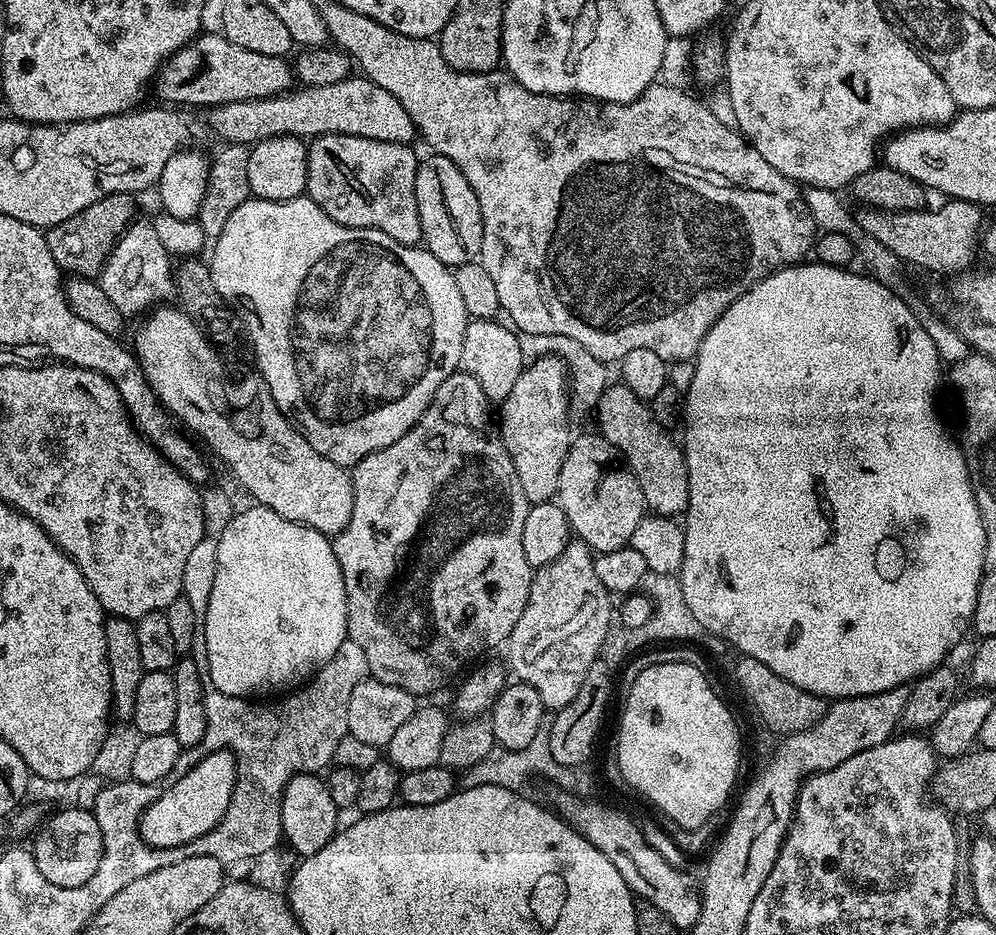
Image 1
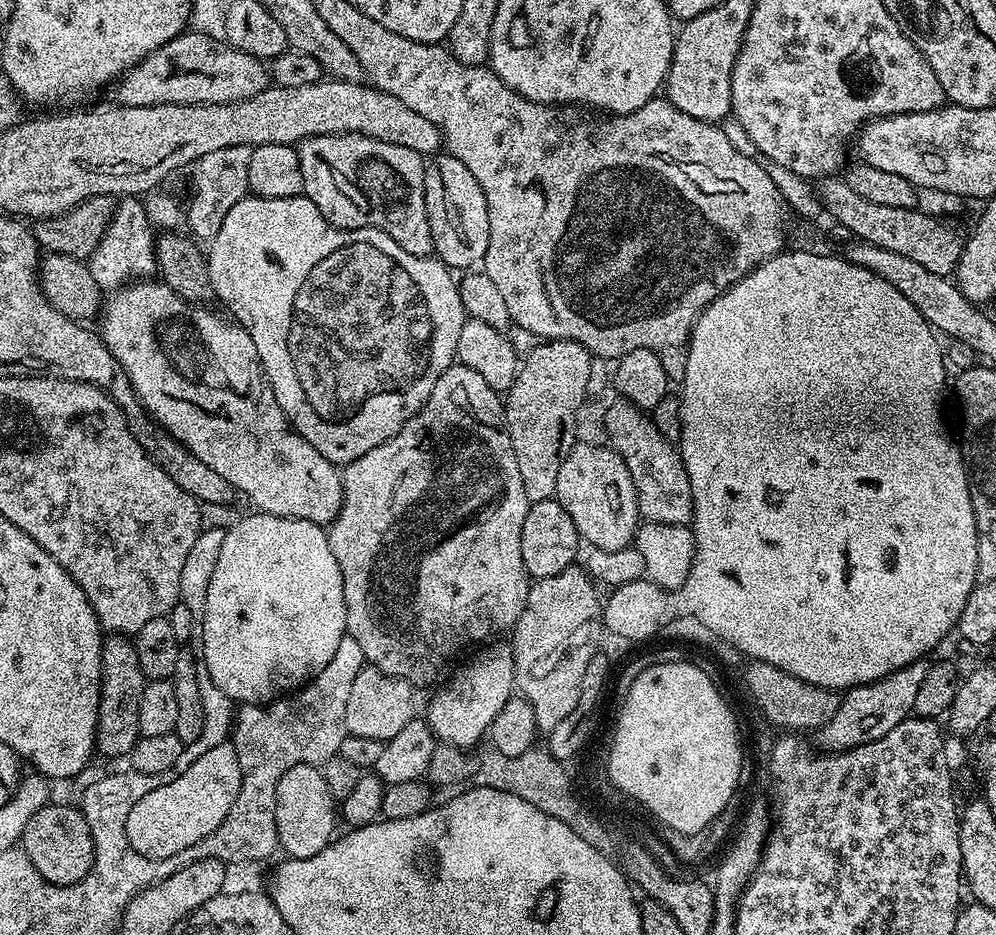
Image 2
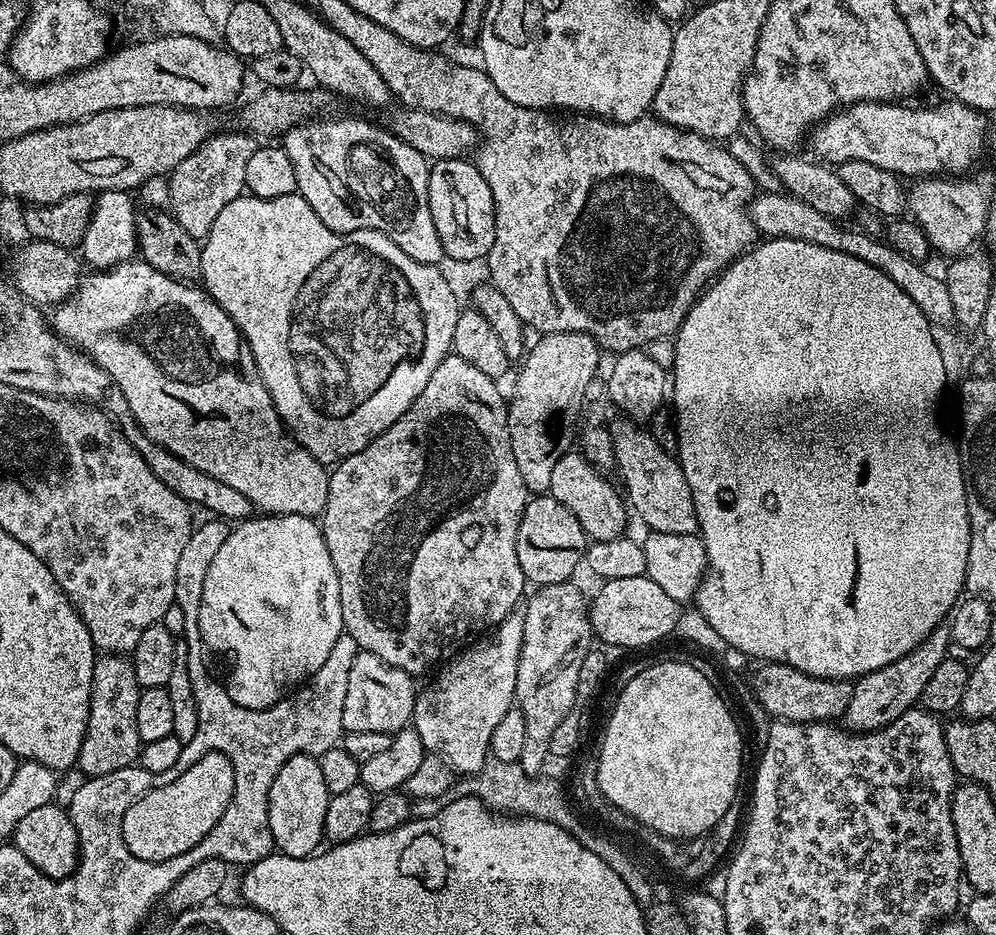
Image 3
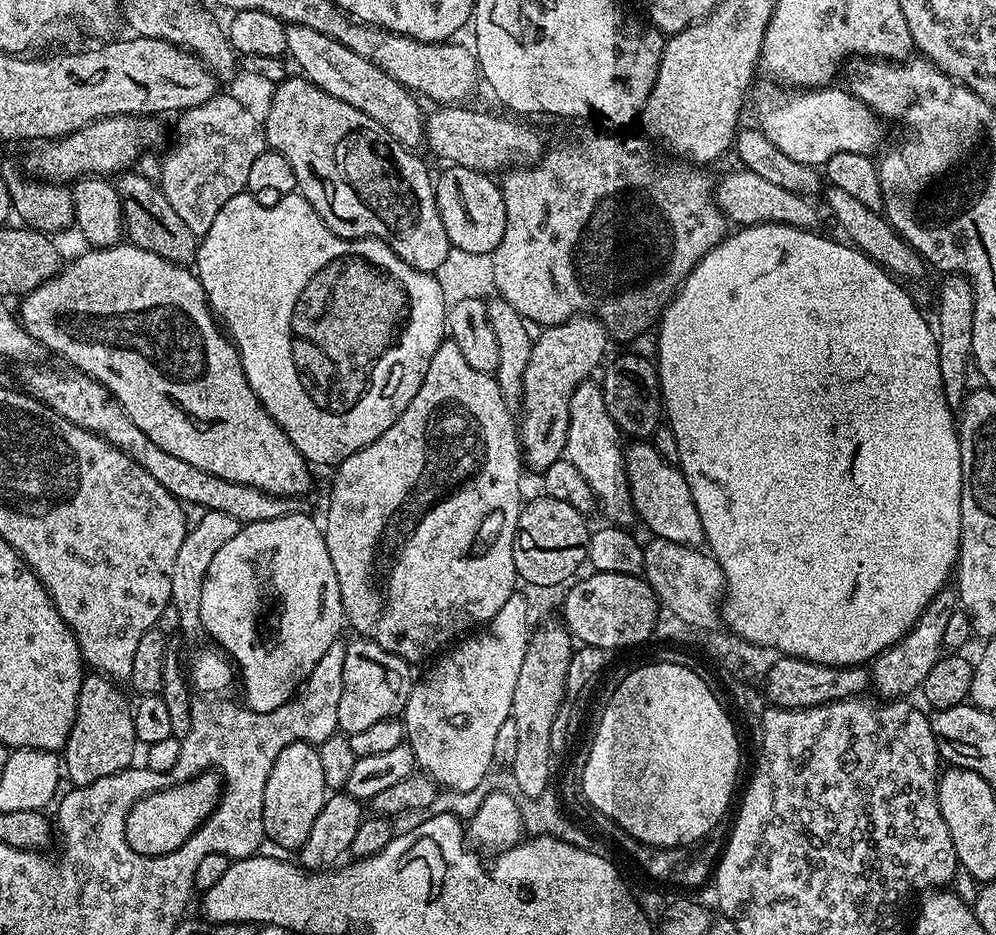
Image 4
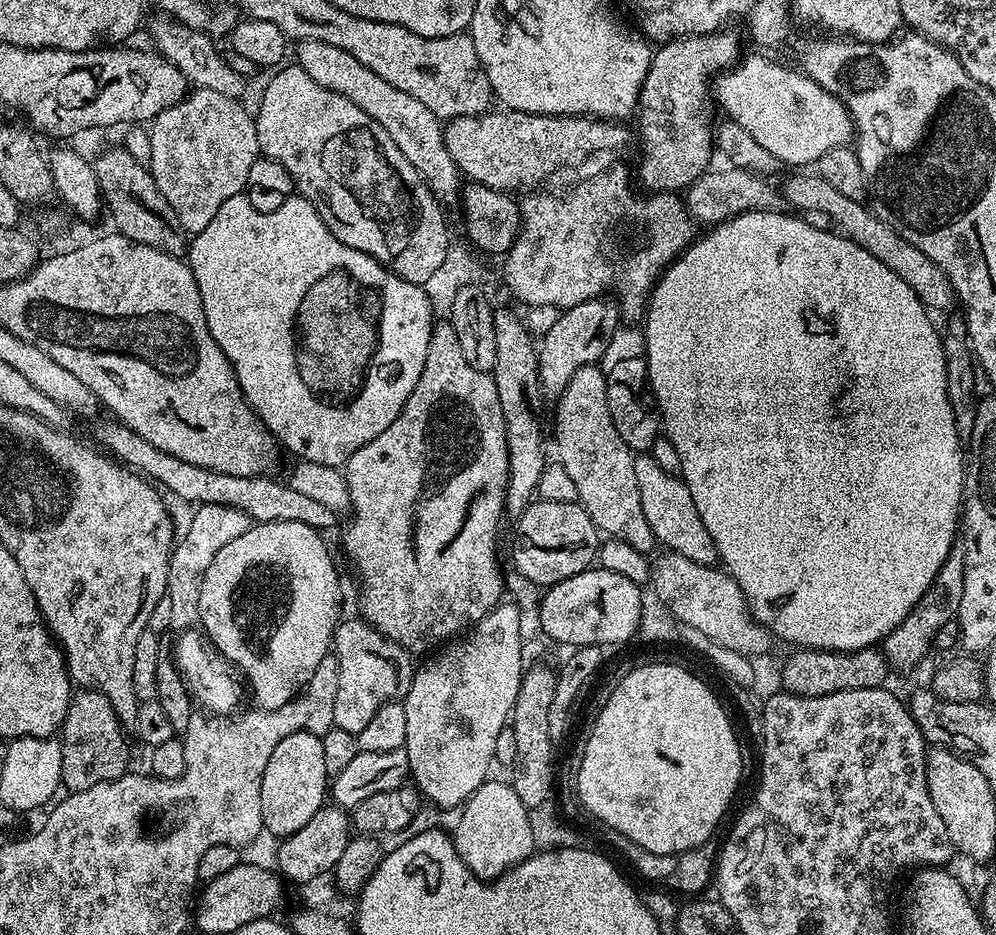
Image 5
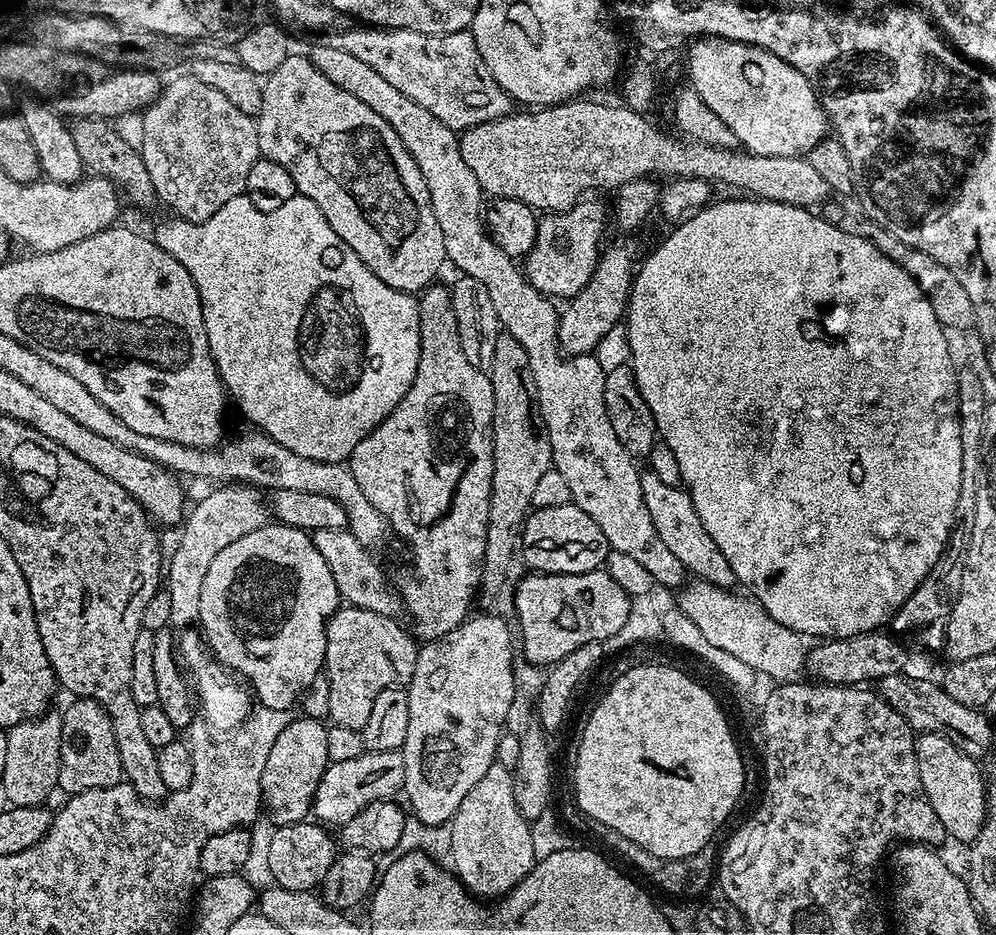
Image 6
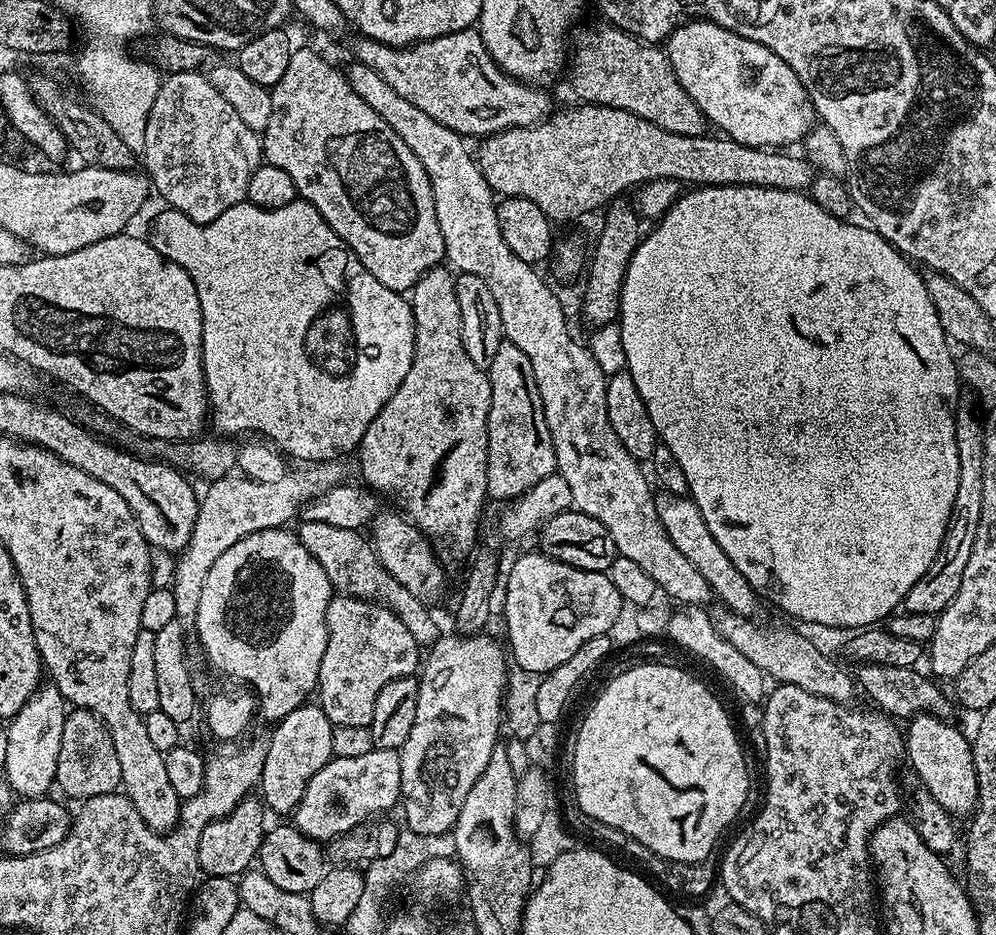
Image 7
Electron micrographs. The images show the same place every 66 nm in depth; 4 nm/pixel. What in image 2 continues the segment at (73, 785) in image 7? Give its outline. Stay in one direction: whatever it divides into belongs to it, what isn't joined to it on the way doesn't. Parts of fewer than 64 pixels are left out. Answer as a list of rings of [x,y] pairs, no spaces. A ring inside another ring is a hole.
[[[119,634],[105,635],[100,645],[100,701],[96,727],[96,752],[99,755],[127,757],[140,739],[138,710],[142,706],[145,683],[142,666],[138,666],[135,643]]]

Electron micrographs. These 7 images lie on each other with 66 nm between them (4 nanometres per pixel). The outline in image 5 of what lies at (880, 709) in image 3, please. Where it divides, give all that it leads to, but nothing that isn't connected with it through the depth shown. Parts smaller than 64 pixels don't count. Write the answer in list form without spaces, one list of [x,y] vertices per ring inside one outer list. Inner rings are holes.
[[[956,542],[952,545],[948,561],[938,570],[938,574],[934,578],[934,582],[930,582],[926,594],[922,594],[922,598],[916,603],[914,610],[910,610],[910,614],[906,614],[906,618],[902,618],[900,625],[882,642],[884,657],[888,659],[888,663],[893,669],[908,668],[911,664],[918,663],[927,654],[928,648],[933,647],[936,632],[942,630],[942,626],[946,626],[946,622],[956,620],[956,611],[962,602],[963,581],[964,546],[963,543]]]

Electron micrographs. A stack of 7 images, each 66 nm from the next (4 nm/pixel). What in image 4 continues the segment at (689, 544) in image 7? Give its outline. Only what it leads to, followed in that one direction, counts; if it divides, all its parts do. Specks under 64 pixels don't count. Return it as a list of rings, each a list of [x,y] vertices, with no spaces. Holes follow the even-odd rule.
[[[632,442],[625,447],[624,465],[628,475],[628,489],[632,495],[632,507],[636,509],[639,523],[644,523],[655,539],[693,546],[705,543],[698,506],[694,506],[690,486],[686,486],[686,478],[673,461],[662,458],[662,454],[658,454],[650,442]]]

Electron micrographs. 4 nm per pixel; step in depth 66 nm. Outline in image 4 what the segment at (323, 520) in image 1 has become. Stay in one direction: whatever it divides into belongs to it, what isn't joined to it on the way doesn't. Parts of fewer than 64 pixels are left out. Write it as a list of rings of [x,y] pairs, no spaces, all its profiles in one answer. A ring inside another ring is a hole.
[[[121,242],[111,244],[108,248],[92,248],[84,250],[73,264],[65,263],[56,276],[52,276],[44,284],[41,284],[32,292],[25,295],[19,301],[18,319],[24,329],[39,342],[41,349],[53,352],[61,356],[75,371],[94,378],[119,402],[122,410],[154,442],[154,446],[162,446],[166,454],[174,454],[174,458],[182,458],[182,462],[190,462],[190,466],[198,466],[198,470],[206,470],[218,478],[226,478],[230,482],[238,482],[246,486],[254,486],[258,490],[268,492],[271,496],[287,496],[289,498],[303,497],[303,492],[312,488],[312,472],[304,455],[297,450],[294,442],[286,438],[286,434],[270,418],[270,414],[262,406],[260,399],[254,394],[250,382],[246,382],[246,374],[242,370],[240,352],[235,344],[226,335],[225,329],[218,323],[213,311],[208,306],[208,299],[200,285],[200,279],[191,267],[175,264],[172,260],[166,260],[158,254],[150,254],[150,250],[142,250],[138,246]]]

